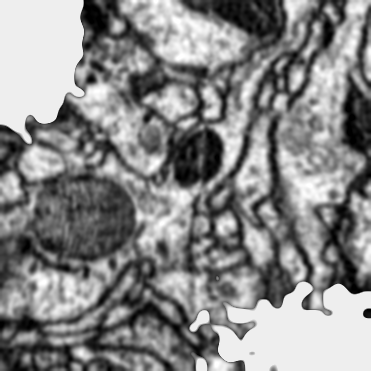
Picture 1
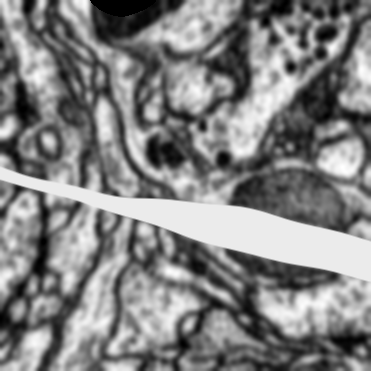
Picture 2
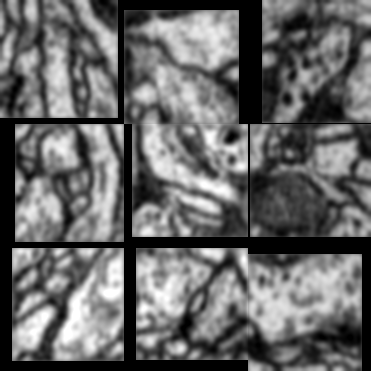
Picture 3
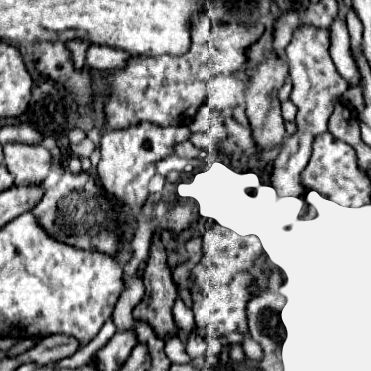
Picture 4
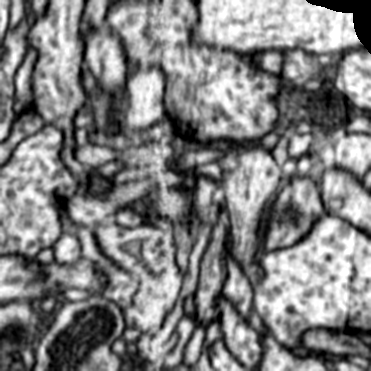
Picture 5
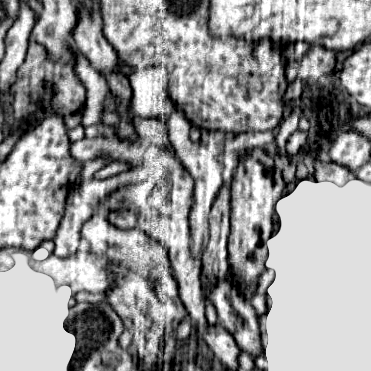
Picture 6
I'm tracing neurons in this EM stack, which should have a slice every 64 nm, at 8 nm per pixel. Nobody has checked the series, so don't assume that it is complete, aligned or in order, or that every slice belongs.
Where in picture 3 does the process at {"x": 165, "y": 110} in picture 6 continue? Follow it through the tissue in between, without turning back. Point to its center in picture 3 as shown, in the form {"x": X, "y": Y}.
{"x": 145, "y": 95}

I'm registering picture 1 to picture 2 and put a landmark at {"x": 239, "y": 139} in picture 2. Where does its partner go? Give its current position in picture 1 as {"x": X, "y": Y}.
{"x": 131, "y": 146}

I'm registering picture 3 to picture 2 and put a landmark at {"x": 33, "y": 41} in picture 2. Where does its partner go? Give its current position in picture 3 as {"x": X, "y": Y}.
{"x": 31, "y": 25}

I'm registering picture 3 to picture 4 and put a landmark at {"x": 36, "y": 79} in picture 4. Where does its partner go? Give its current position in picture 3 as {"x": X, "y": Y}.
{"x": 341, "y": 75}

